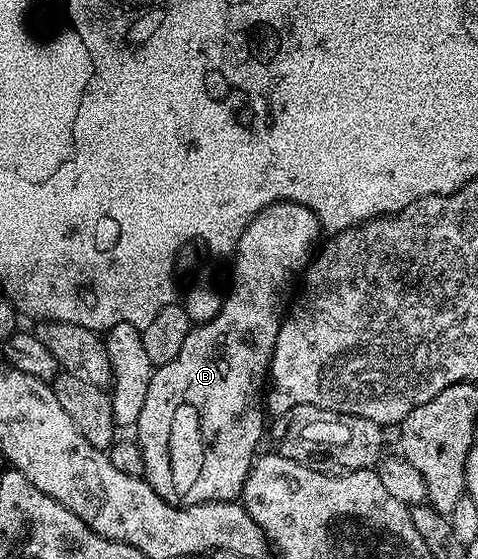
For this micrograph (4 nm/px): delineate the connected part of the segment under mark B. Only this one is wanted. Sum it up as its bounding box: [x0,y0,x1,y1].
[134,202,322,506]

